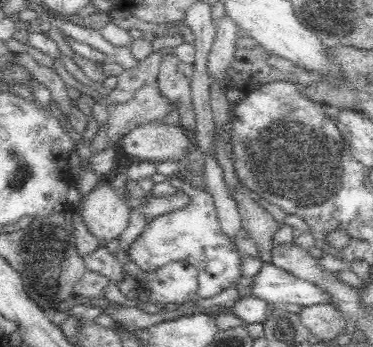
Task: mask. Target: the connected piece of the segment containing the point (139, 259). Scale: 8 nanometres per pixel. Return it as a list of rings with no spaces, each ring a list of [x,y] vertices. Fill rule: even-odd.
[[[169,173],[165,182],[155,184],[152,196],[172,198],[177,192],[184,192],[190,197],[190,202],[174,212],[166,211],[156,216],[128,250],[130,257],[138,267],[153,271],[167,263],[186,262],[197,268],[198,298],[216,296],[226,288],[235,286],[242,278],[243,256],[238,250],[235,238],[223,232],[213,196],[208,192],[190,186],[180,177]]]

